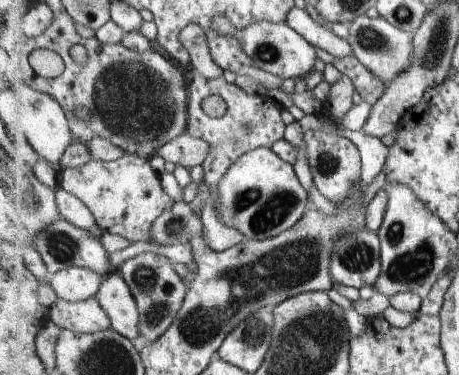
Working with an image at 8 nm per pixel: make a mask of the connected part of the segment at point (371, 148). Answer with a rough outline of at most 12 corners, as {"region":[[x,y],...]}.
{"region":[[345,128],[361,155],[361,181],[368,187],[385,169],[391,147],[364,130]]}

